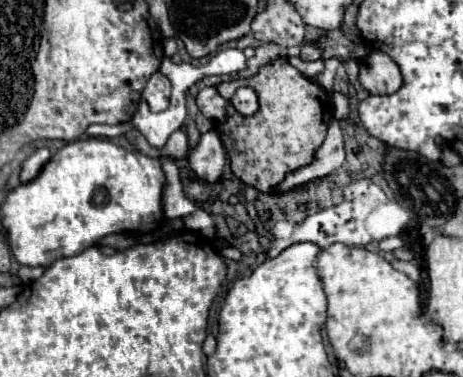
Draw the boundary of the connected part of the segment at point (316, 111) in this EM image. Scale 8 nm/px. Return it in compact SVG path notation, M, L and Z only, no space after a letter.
M287 57L265 63L253 77L219 83L217 91L221 97L233 97L241 85L251 87L259 95L259 111L253 117L241 117L227 105L227 119L221 123L213 121L213 125L227 149L233 175L245 185L271 195L289 173L313 163L333 119L330 96L315 81L297 71Z

